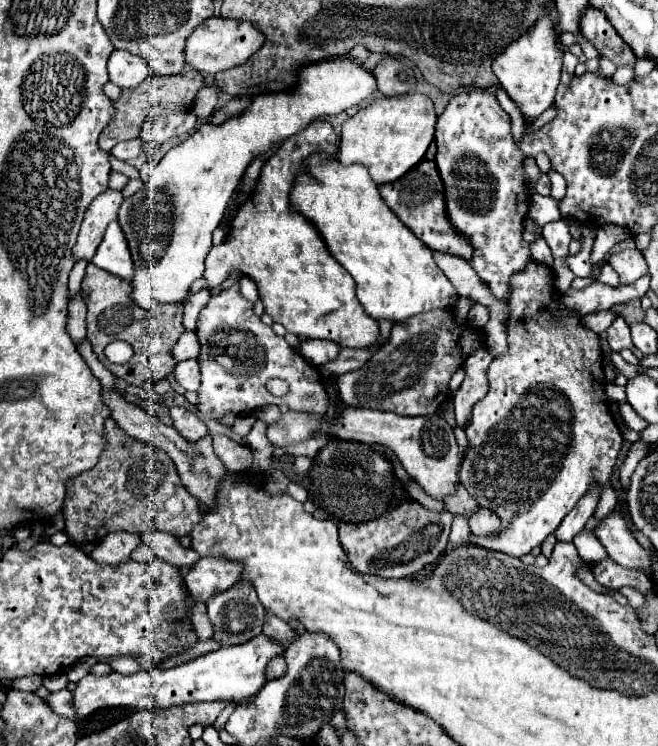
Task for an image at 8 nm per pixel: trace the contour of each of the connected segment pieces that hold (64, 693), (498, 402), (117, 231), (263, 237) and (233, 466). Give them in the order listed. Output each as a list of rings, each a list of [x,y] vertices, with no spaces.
[[[61,689],[57,693],[49,693],[49,697],[45,701],[51,707],[51,711],[55,711],[57,715],[73,719],[75,717],[75,709],[71,707],[71,695],[73,693],[69,689]]]
[[[535,261],[529,263],[527,271],[521,271],[511,281],[511,295],[509,295],[507,303],[509,303],[509,319],[505,321],[505,325],[507,325],[507,335],[509,335],[509,351],[507,351],[507,355],[501,355],[501,357],[493,359],[493,363],[489,367],[489,393],[473,407],[471,425],[465,429],[467,439],[469,439],[469,451],[467,451],[467,455],[465,455],[463,463],[461,463],[459,479],[461,479],[461,485],[469,491],[469,495],[481,507],[491,509],[495,515],[499,515],[499,519],[503,523],[501,529],[495,535],[471,537],[471,543],[477,545],[477,547],[483,547],[483,549],[491,549],[491,551],[499,551],[499,553],[511,555],[511,557],[521,557],[521,555],[531,553],[533,547],[539,547],[545,541],[545,537],[559,527],[559,523],[563,521],[563,517],[585,495],[585,491],[591,485],[591,481],[599,481],[603,485],[603,495],[599,499],[599,509],[595,509],[595,517],[601,519],[601,517],[609,515],[611,511],[615,511],[615,507],[617,507],[617,493],[611,487],[609,477],[611,477],[613,465],[617,461],[617,453],[621,449],[623,437],[621,437],[621,431],[619,431],[619,427],[617,427],[617,423],[615,423],[615,419],[613,419],[613,415],[609,411],[607,399],[605,399],[605,375],[603,375],[603,365],[601,365],[603,353],[601,353],[599,337],[593,331],[589,331],[589,329],[585,329],[581,325],[579,315],[559,311],[559,293],[553,287],[553,273],[551,273],[551,269],[547,265],[541,265],[541,263],[535,263]]]
[[[117,221],[109,223],[105,237],[103,237],[95,257],[91,259],[91,263],[125,281],[131,279],[131,255],[129,255],[127,239]]]
[[[313,121],[299,133],[285,139],[283,145],[277,149],[277,153],[269,161],[265,161],[257,189],[255,189],[255,193],[251,193],[249,201],[245,201],[239,207],[239,211],[231,223],[227,239],[219,247],[213,247],[207,255],[207,261],[205,261],[207,269],[205,269],[203,279],[209,283],[209,289],[199,291],[187,299],[187,303],[183,307],[185,331],[195,331],[197,315],[205,307],[207,299],[211,297],[209,291],[219,287],[229,277],[229,273],[241,271],[257,283],[259,299],[265,305],[265,313],[269,313],[273,317],[273,321],[281,323],[287,331],[291,331],[303,339],[309,339],[309,337],[329,339],[329,341],[339,343],[339,347],[351,347],[351,349],[361,349],[361,347],[367,349],[379,341],[379,325],[375,319],[371,319],[363,311],[363,307],[359,307],[359,301],[355,297],[355,285],[353,285],[355,281],[351,279],[351,275],[347,275],[347,271],[343,271],[343,267],[339,267],[339,263],[335,263],[335,259],[331,259],[331,255],[327,255],[327,247],[323,247],[323,239],[319,239],[319,233],[315,231],[315,227],[311,227],[311,223],[307,223],[307,219],[301,219],[299,213],[293,213],[291,205],[289,205],[289,191],[293,187],[293,179],[295,179],[295,171],[297,171],[299,163],[307,155],[317,153],[317,151],[333,153],[335,143],[337,143],[337,135],[335,135],[331,123]]]
[[[217,435],[213,437],[213,449],[229,473],[247,473],[251,469],[253,455],[249,447]]]

